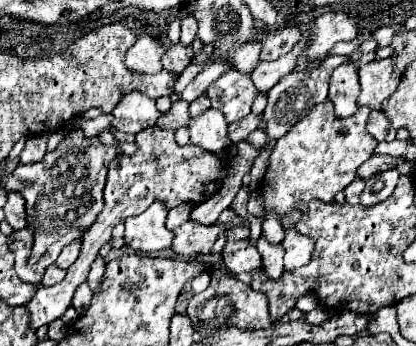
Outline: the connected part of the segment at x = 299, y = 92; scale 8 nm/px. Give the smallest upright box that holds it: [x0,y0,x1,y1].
[263,55,349,139]

